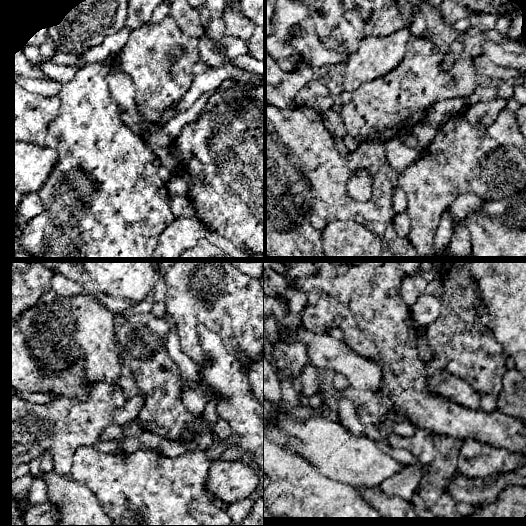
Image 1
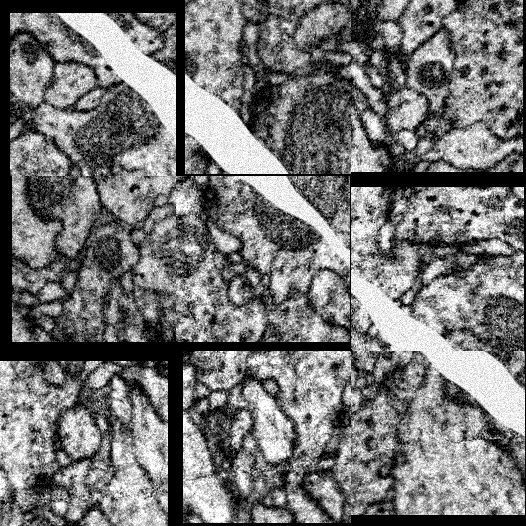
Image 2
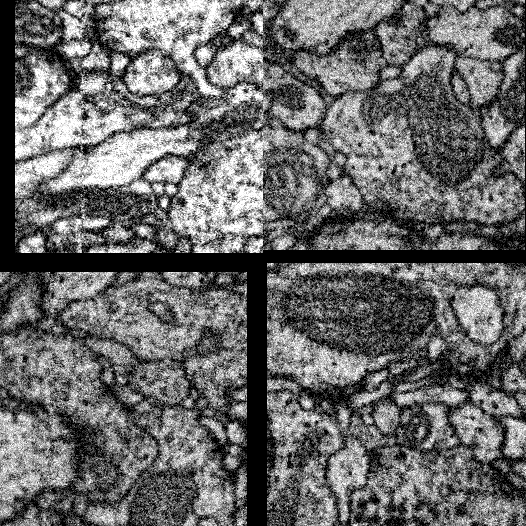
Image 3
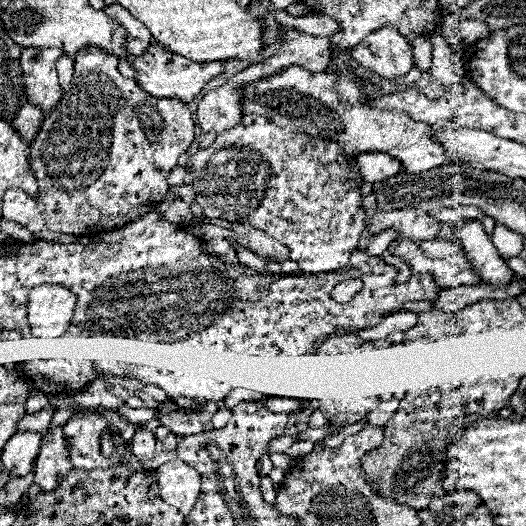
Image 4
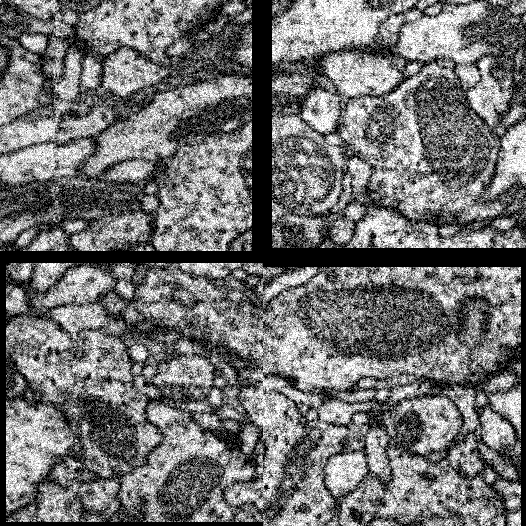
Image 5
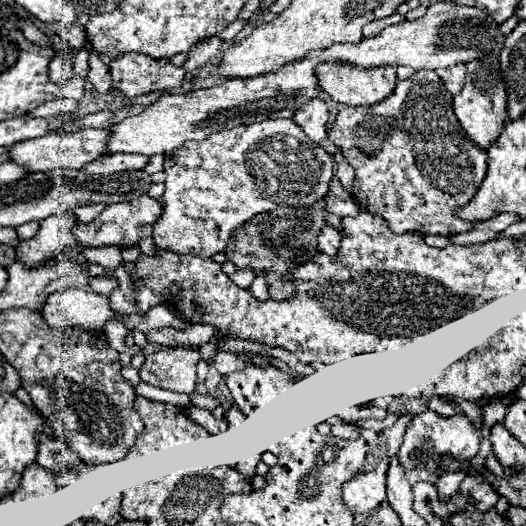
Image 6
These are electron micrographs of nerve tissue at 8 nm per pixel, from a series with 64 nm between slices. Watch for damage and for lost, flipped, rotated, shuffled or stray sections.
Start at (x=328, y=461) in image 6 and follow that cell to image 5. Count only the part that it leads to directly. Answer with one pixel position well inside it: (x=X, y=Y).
(x=289, y=500)

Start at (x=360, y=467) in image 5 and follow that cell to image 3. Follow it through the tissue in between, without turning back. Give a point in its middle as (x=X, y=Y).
(x=348, y=470)

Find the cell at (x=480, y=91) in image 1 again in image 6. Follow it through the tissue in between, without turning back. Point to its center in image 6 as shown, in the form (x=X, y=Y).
(x=178, y=492)

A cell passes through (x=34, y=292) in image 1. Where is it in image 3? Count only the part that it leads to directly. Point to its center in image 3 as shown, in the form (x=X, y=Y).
(x=401, y=35)

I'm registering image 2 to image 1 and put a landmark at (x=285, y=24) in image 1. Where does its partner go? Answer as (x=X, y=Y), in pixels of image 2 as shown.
(x=429, y=60)

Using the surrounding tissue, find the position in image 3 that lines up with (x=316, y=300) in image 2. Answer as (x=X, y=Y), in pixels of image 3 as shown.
(x=202, y=328)

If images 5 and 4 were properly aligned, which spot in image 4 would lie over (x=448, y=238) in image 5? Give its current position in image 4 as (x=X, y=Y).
(x=86, y=250)

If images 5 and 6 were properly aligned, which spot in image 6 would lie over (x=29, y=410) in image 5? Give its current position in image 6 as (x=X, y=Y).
(x=17, y=401)

